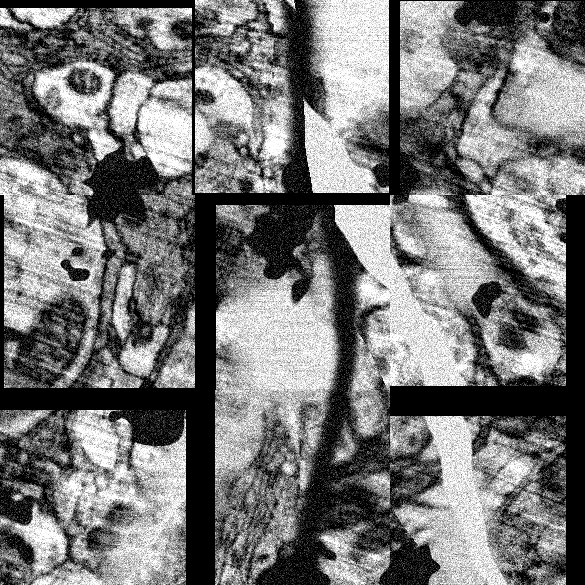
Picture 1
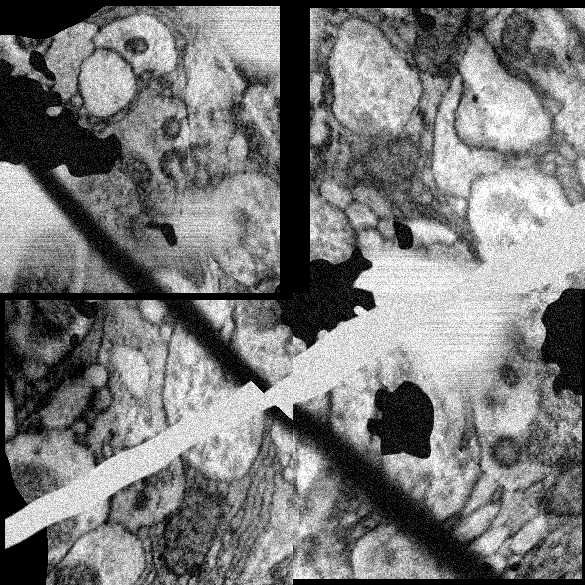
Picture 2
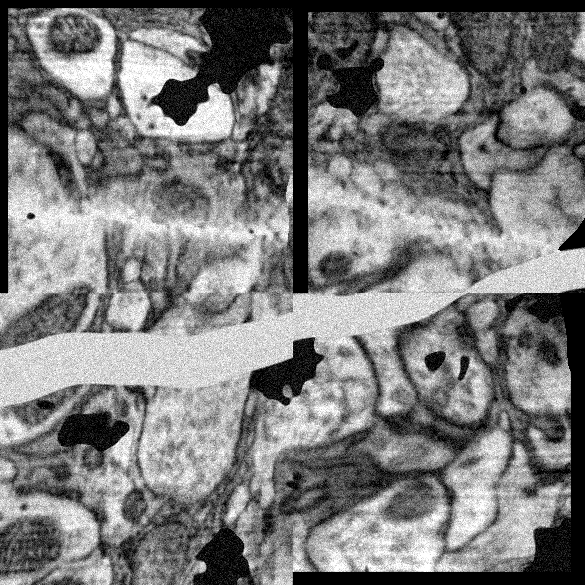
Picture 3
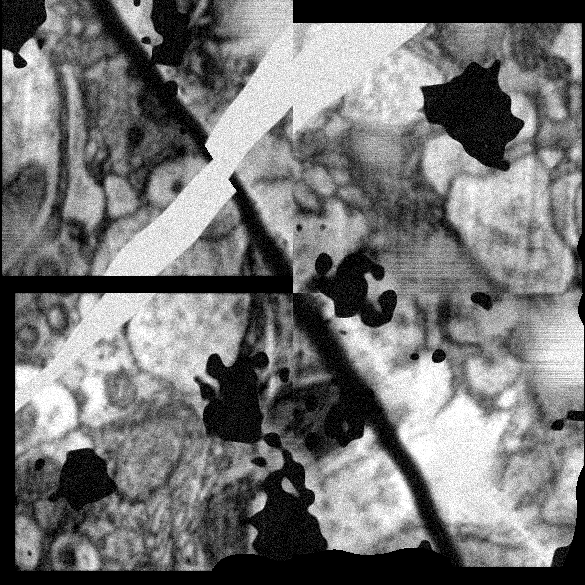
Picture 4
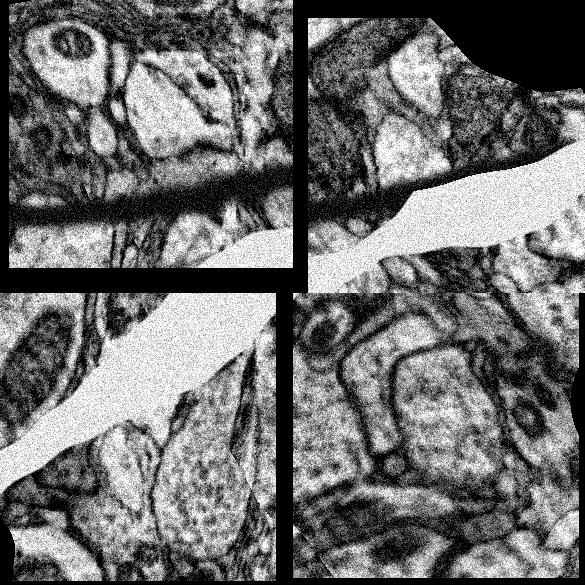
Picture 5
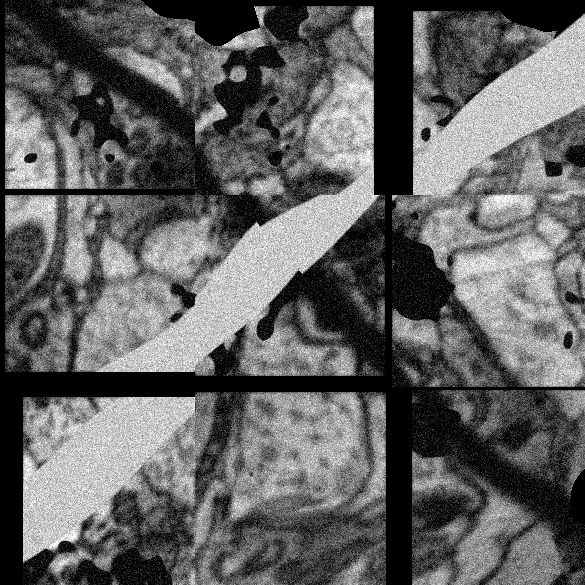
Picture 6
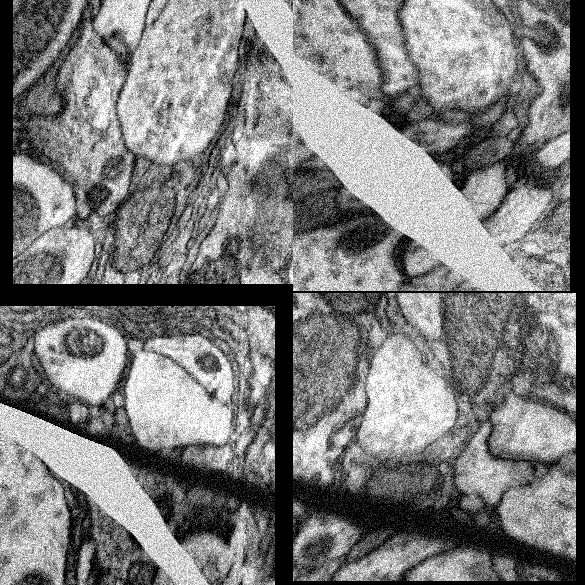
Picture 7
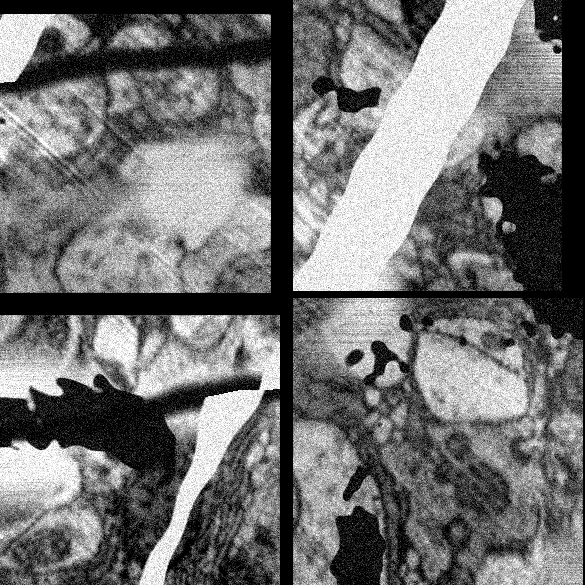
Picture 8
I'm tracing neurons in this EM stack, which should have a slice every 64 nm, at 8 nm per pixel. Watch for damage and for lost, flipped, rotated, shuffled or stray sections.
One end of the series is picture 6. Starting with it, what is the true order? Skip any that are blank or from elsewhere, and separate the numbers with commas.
6, 4, 3, 8, 7, 5, 1, 2

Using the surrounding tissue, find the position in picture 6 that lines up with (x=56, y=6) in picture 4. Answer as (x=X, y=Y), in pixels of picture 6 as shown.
(x=67, y=75)

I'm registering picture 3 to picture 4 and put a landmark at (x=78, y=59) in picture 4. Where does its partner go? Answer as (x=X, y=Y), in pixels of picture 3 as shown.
(x=91, y=189)

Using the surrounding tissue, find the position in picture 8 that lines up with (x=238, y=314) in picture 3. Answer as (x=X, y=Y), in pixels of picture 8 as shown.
(x=231, y=350)

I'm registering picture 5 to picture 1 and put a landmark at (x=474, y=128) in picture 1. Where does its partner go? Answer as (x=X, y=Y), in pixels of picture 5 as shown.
(x=508, y=251)

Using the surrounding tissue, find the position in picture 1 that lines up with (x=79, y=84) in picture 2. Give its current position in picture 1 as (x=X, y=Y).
(x=140, y=133)

